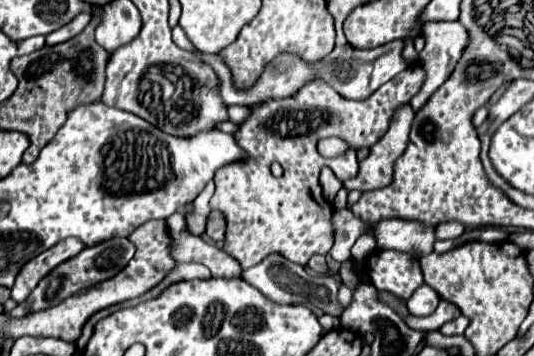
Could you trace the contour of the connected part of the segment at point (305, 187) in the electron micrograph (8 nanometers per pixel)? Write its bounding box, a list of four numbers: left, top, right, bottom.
[211,65,425,269]

